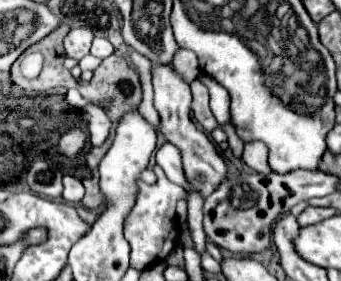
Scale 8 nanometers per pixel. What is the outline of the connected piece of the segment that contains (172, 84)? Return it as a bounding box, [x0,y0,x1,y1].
[152,64,226,198]

